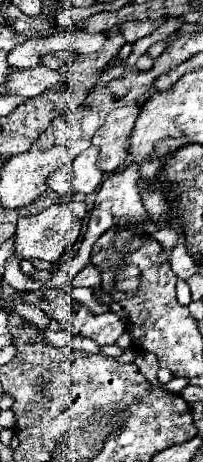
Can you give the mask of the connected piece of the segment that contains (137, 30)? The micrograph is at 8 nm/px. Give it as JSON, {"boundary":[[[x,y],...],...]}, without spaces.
{"boundary":[[[155,18],[155,20],[135,20],[135,22],[123,22],[123,24],[117,24],[119,28],[119,34],[129,42],[137,42],[139,38],[151,34],[153,30],[157,30],[161,24],[165,22],[165,18]]]}

